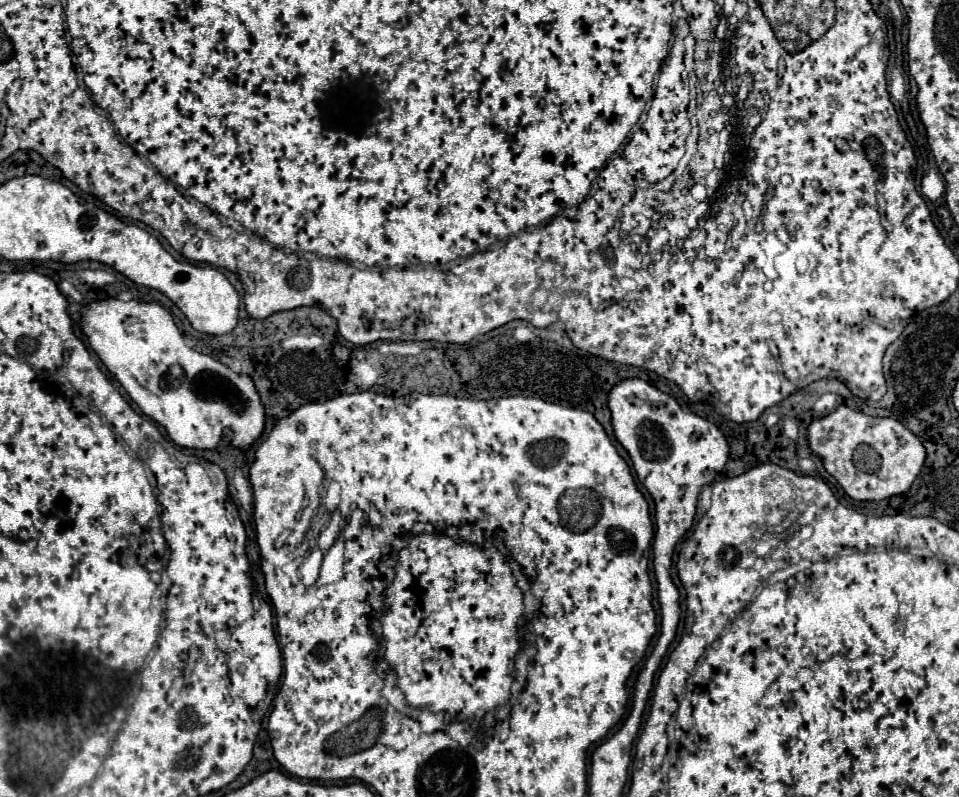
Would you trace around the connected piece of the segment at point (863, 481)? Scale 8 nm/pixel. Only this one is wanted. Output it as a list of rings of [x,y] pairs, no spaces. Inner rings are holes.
[[[840,405],[830,415],[812,421],[808,427],[808,441],[812,453],[822,459],[824,469],[856,501],[880,501],[906,493],[926,459],[920,439],[900,421],[868,417],[846,405]]]

